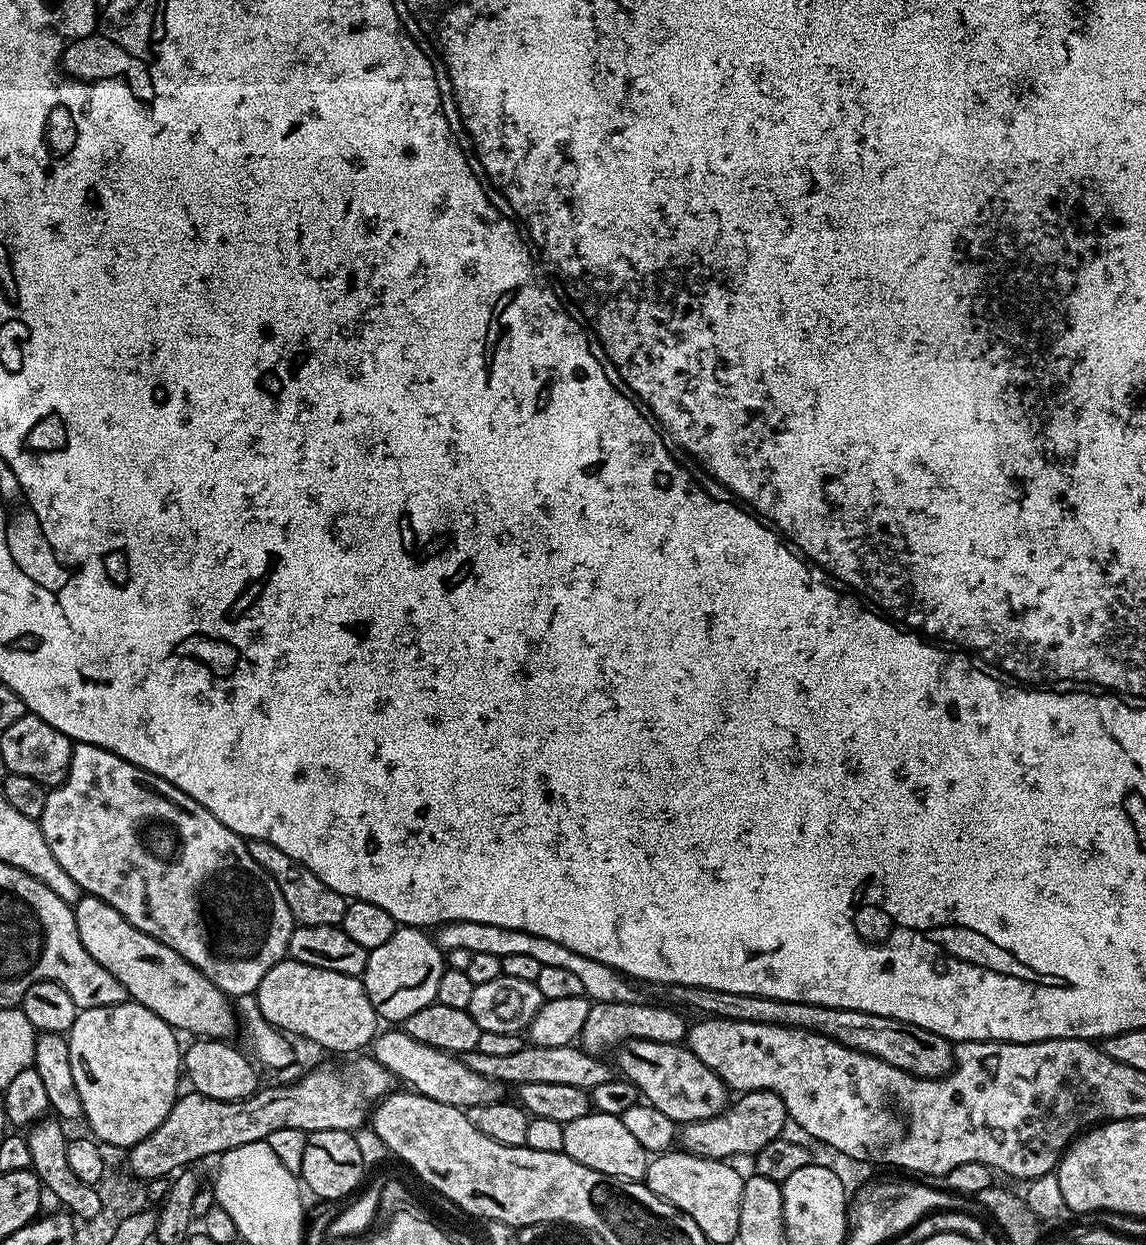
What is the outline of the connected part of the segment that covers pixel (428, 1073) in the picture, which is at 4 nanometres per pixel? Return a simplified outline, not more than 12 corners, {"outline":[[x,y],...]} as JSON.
{"outline":[[402,1030],[370,1055],[401,1085],[446,1106],[505,1099],[497,1080]]}

